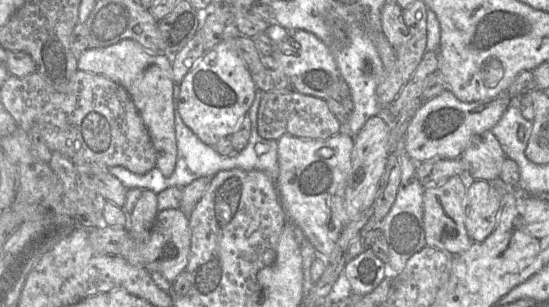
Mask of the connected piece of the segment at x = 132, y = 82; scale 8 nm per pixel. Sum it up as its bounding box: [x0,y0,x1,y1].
[78,39,177,176]

